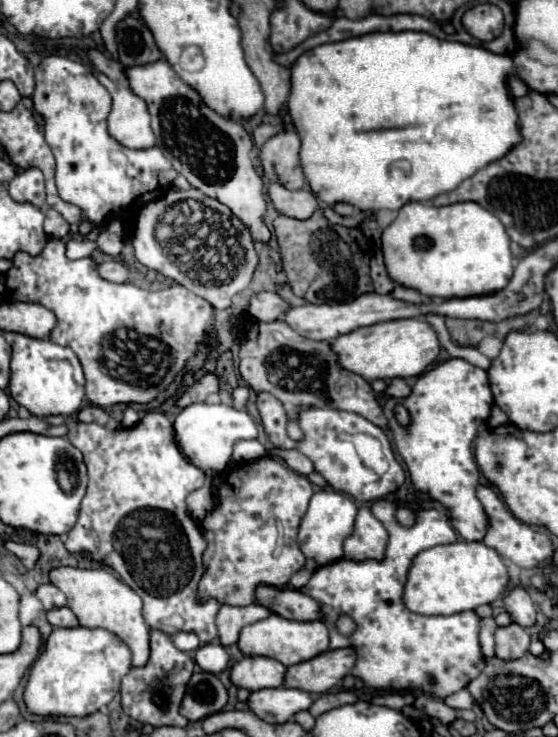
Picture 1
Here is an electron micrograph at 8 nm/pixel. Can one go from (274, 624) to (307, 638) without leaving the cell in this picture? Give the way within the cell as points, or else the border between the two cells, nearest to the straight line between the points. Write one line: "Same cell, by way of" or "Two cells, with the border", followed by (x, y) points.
Same cell, by way of (291, 641)

